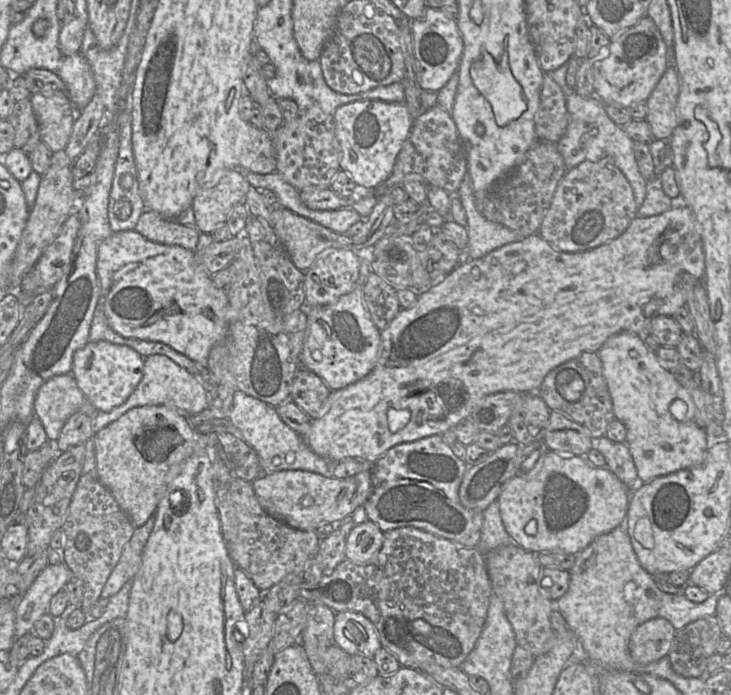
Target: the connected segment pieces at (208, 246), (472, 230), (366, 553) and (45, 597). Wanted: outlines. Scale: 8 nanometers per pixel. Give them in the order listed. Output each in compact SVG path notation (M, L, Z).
M199 233L196 257L211 277L226 268L241 248L241 236L226 241L214 241L211 233Z
M468 173L465 174L457 193L451 195L456 195L460 198L461 204L466 213L467 225L465 227L467 228L468 231L468 243L466 251L468 259L481 258L503 245L517 242L522 238L524 238L517 232L503 226L502 224L488 221L479 212L479 210L476 207L476 198L474 196L474 191L472 188L472 181Z
M373 522L355 525L346 539L346 559L355 564L367 563L381 548L384 532Z
M63 561L49 563L45 567L16 607L15 639L33 632L34 623L44 614L49 614L52 597L63 590L73 577Z

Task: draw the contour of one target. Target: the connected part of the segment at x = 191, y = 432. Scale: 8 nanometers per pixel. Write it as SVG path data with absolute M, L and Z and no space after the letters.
M145 405L128 410L94 435L94 445L98 476L135 527L144 525L155 514L166 487L165 476L172 466L195 455L215 454L219 448L218 433L197 431L185 416L166 405Z

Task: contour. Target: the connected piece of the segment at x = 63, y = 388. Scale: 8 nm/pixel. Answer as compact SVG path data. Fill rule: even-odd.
M71 373L53 376L42 384L33 408L50 442L56 442L66 421L75 412L94 416L98 411L84 396Z

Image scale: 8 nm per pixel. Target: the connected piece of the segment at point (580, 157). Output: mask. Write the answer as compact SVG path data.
M565 63L556 70L547 72L561 87L566 97L568 126L563 137L556 143L566 170L571 170L585 160L599 162L608 159L608 163L613 163L628 180L638 209L645 199L649 182L639 172L634 156L634 141L608 117L605 104L597 96L583 97L566 84L567 69L568 64Z

